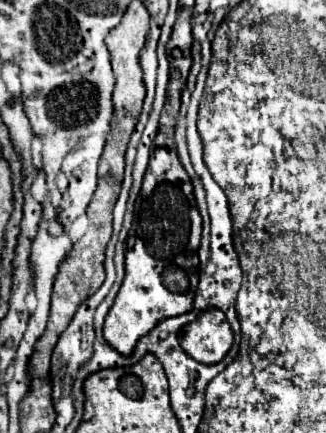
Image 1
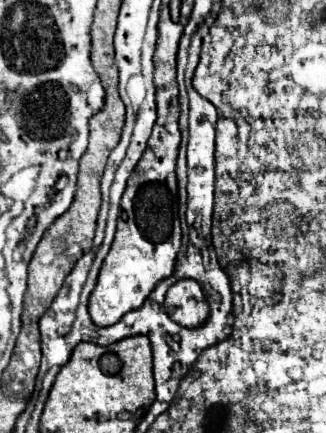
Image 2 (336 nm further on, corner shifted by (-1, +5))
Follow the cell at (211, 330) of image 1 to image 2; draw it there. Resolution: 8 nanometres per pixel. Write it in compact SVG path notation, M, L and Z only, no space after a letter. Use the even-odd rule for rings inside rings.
M180 279L166 291L164 311L178 325L196 327L208 317L208 301L204 301L204 291L194 279Z

